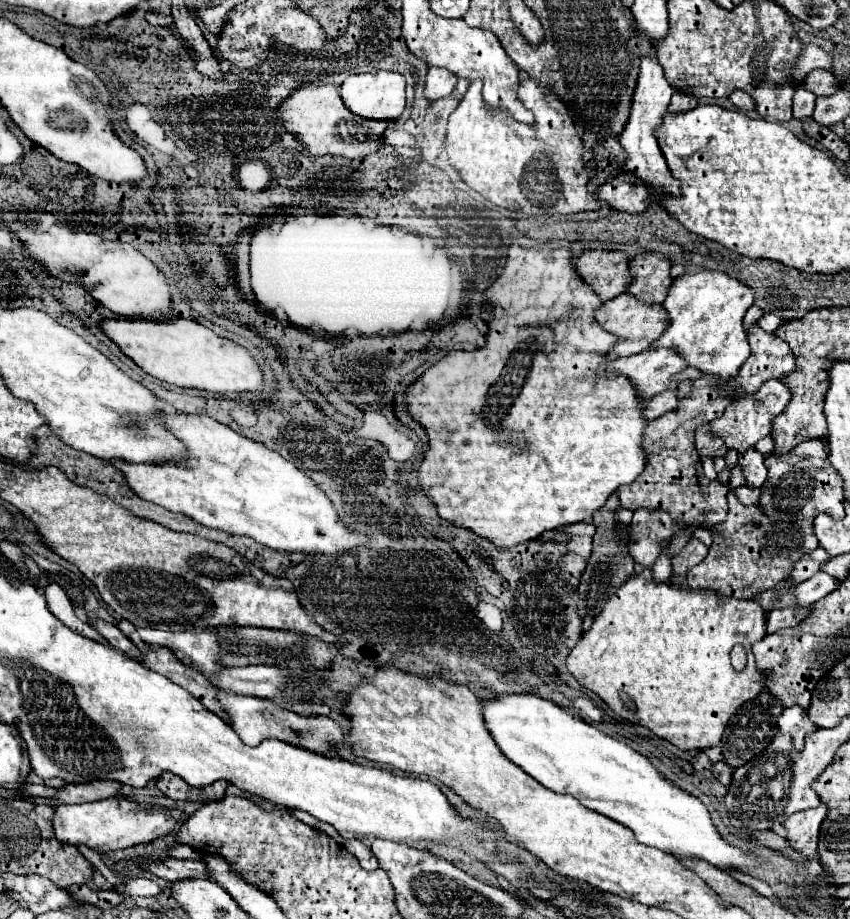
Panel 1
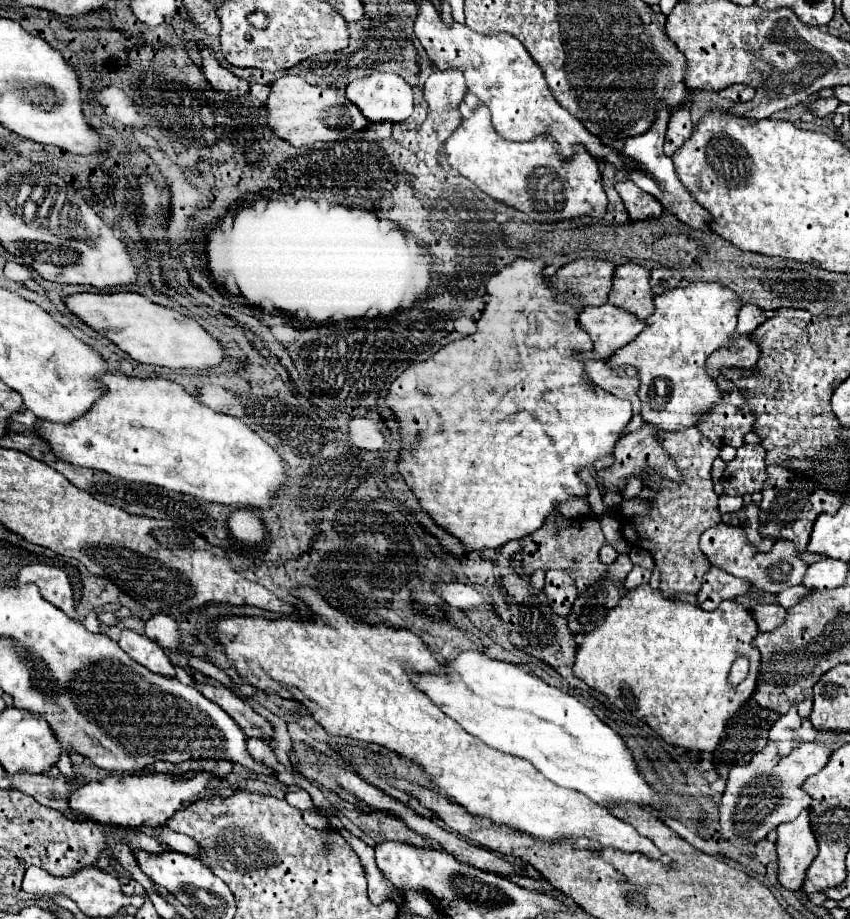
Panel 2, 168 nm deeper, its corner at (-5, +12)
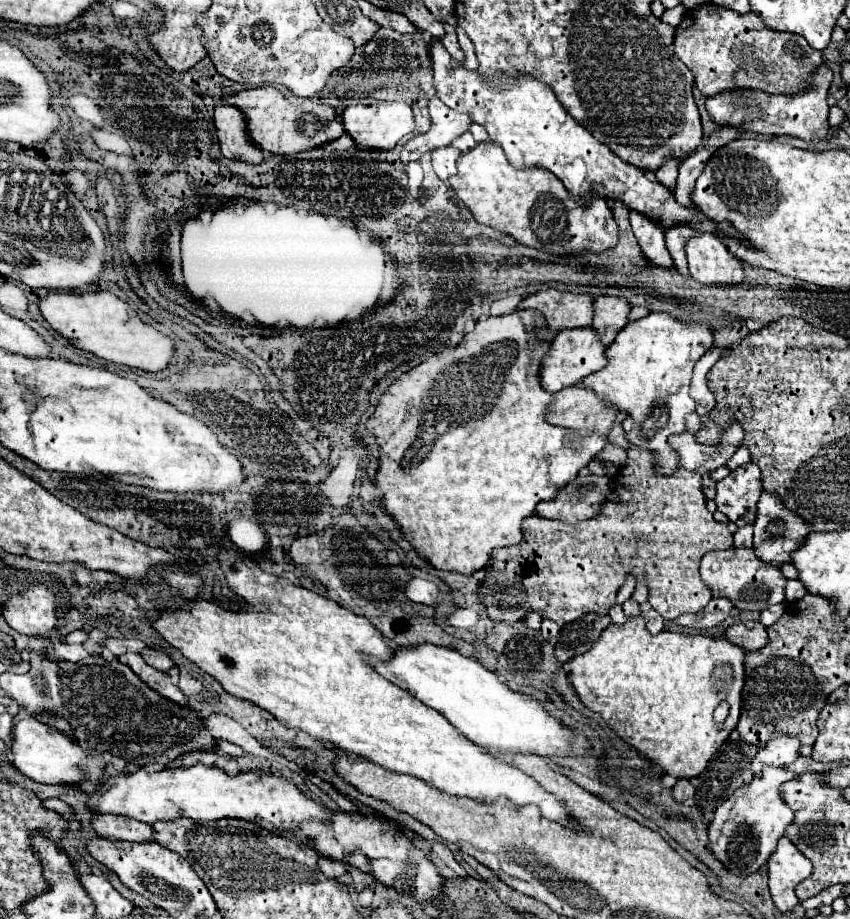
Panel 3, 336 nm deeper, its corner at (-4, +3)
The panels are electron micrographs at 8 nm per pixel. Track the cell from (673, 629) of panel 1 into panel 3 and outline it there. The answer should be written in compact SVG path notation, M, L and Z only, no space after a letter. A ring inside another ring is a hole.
M630 616L620 626L610 624L586 654L570 660L570 682L580 700L592 712L598 712L608 726L638 752L662 766L666 774L676 778L692 778L702 774L714 752L738 724L742 710L744 656L746 652L740 646L730 644L724 634L716 638L668 630L650 634L642 616ZM722 698L730 702L730 714L720 724L712 714Z

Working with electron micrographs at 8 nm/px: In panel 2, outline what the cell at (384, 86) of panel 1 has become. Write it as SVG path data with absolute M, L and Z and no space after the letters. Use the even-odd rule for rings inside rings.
M375 71L365 79L357 79L347 85L347 99L359 107L363 117L371 123L403 123L413 113L413 91L411 85L395 73Z

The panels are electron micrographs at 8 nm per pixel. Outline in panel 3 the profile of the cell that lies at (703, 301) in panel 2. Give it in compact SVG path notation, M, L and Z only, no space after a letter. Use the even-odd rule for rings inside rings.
M650 312L626 324L606 350L606 368L580 382L580 386L592 388L616 408L628 410L636 424L626 438L656 454L660 474L674 474L674 468L680 466L678 454L668 446L668 436L682 434L686 416L696 412L696 400L688 392L690 378L694 364L712 348L714 332L706 322L682 322L668 312Z

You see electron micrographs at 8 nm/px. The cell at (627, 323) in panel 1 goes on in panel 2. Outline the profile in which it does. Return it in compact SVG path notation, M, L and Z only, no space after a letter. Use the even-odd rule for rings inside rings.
M609 303L601 307L587 307L583 313L579 313L579 325L585 333L589 333L593 341L593 349L585 353L575 353L579 361L589 359L609 359L619 347L627 345L631 339L635 339L643 327L645 321L631 317L631 313L623 313L623 309L613 307Z

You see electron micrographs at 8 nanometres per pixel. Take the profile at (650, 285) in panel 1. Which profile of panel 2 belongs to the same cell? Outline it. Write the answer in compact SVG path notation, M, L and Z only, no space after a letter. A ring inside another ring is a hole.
M621 265L613 273L613 285L607 303L623 311L647 319L653 313L653 293L649 287L649 271L639 265Z

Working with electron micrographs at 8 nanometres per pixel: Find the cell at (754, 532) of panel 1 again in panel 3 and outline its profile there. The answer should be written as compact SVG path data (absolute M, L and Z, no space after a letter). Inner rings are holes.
M714 598L700 612L684 614L676 622L680 626L690 626L690 628L714 628L726 620L732 608L734 604L730 604L730 598Z

